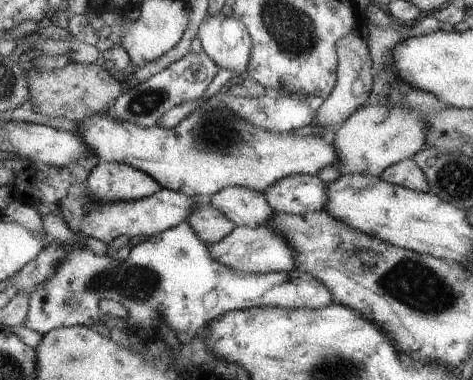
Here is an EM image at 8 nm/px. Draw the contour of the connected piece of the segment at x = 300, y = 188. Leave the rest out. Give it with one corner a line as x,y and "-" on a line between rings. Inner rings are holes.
317,175
283,177
262,193
275,212
304,215
324,210
328,196
326,183

